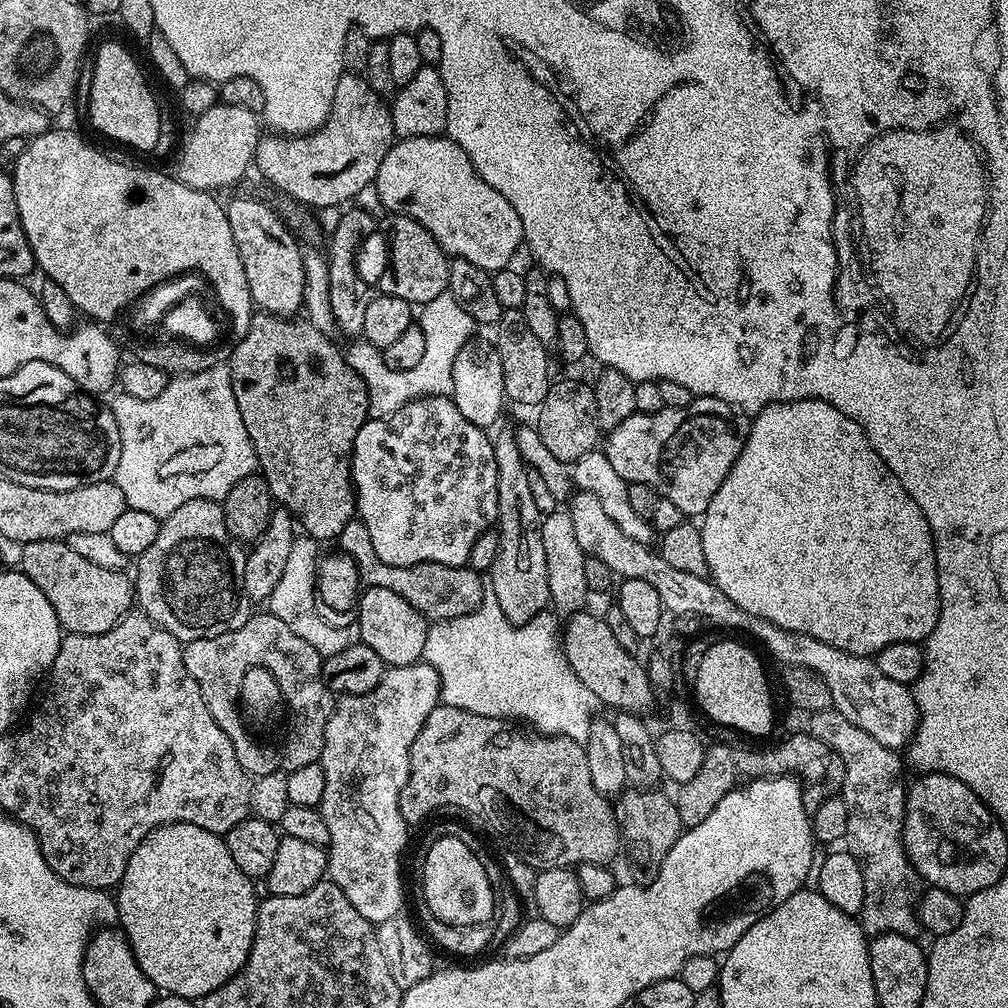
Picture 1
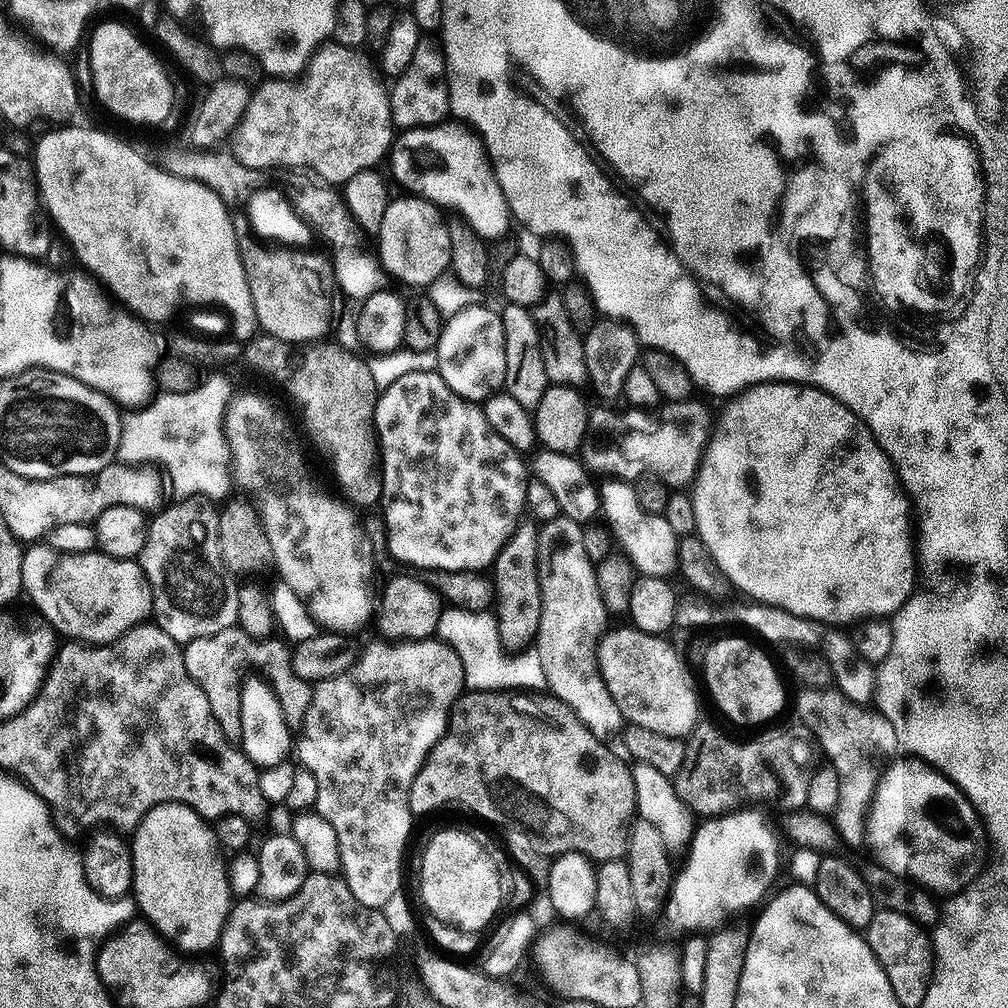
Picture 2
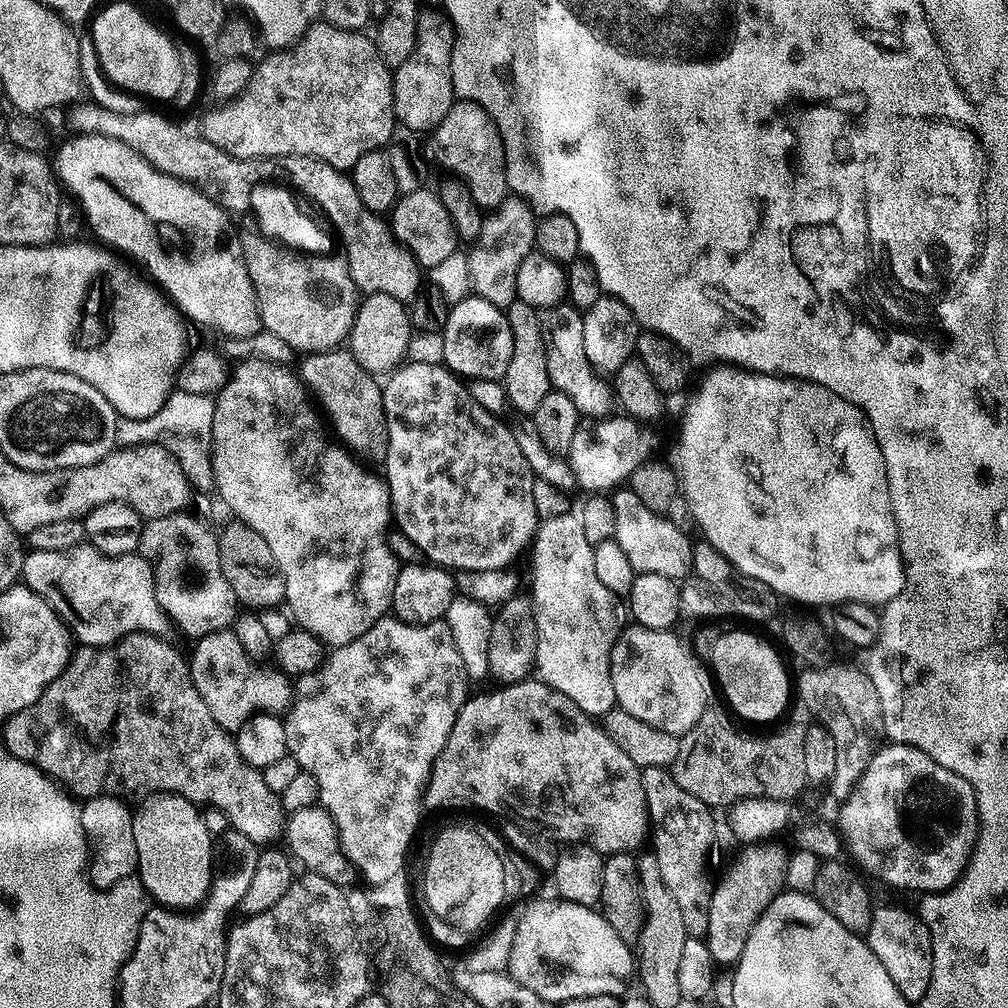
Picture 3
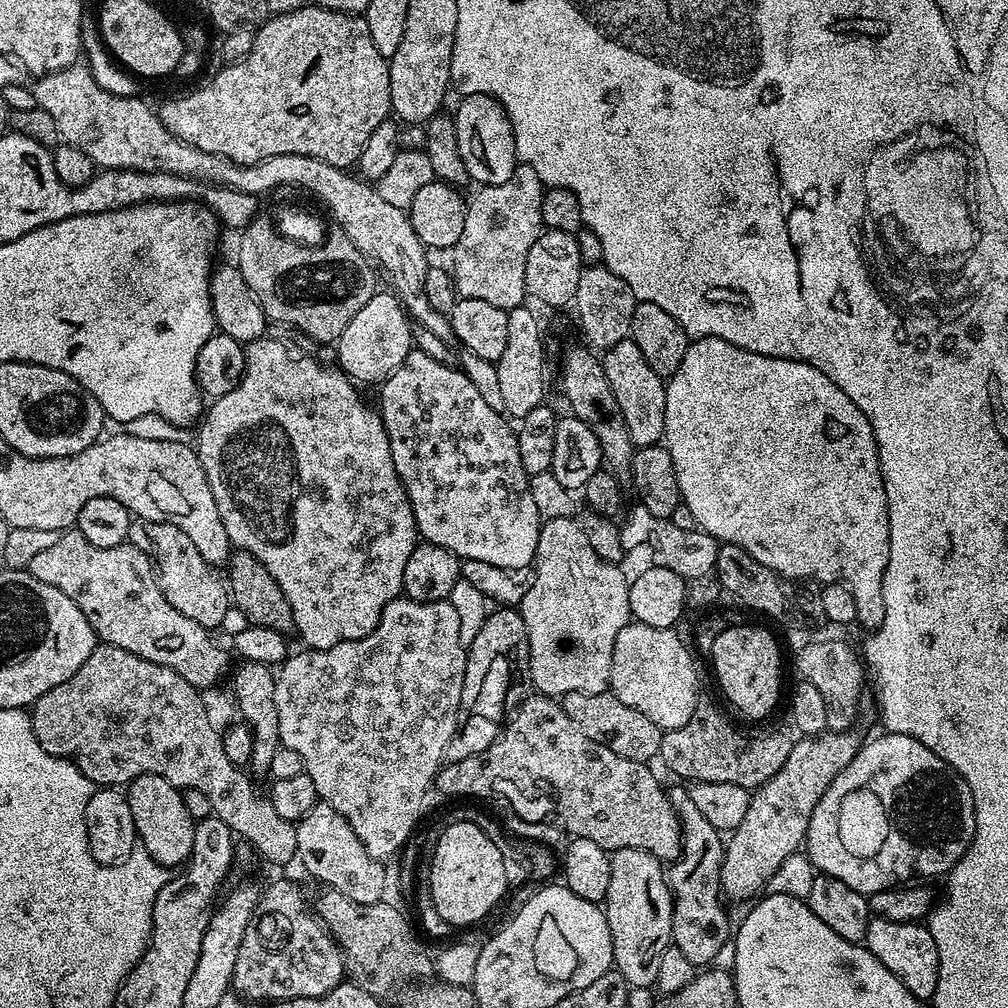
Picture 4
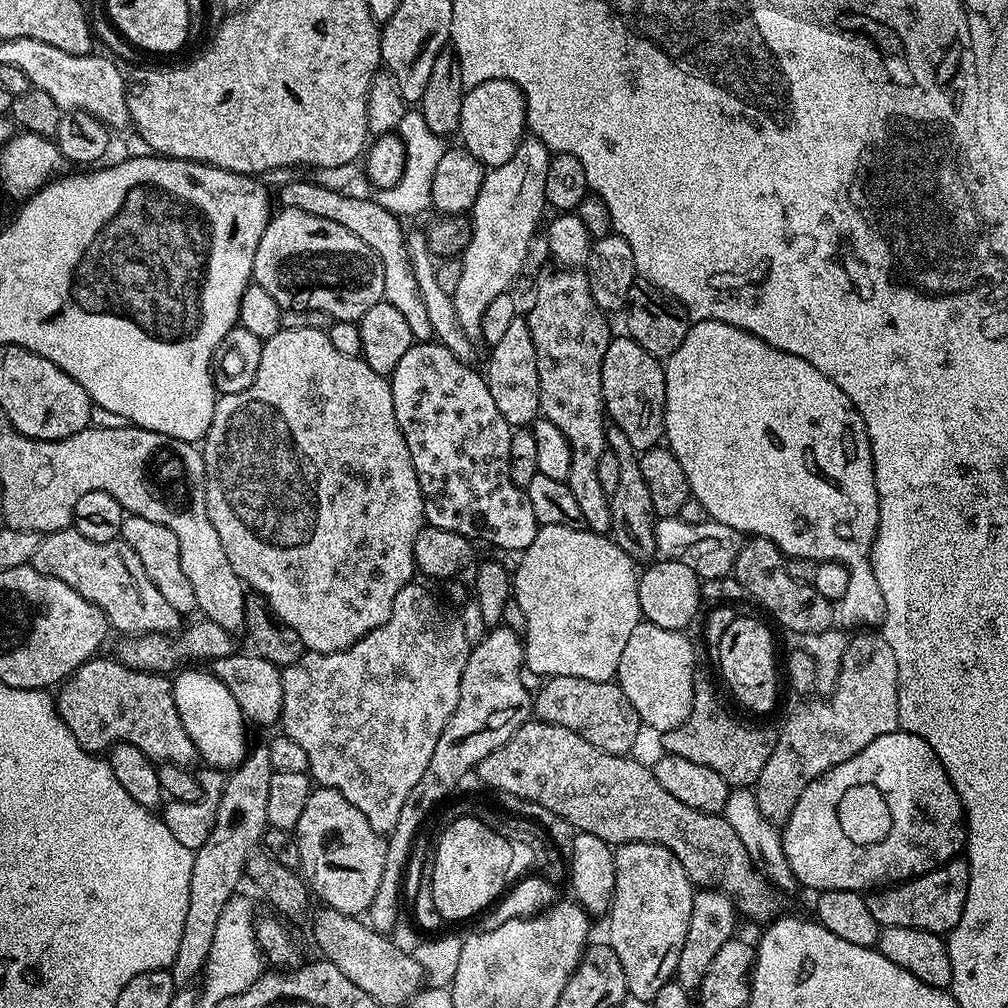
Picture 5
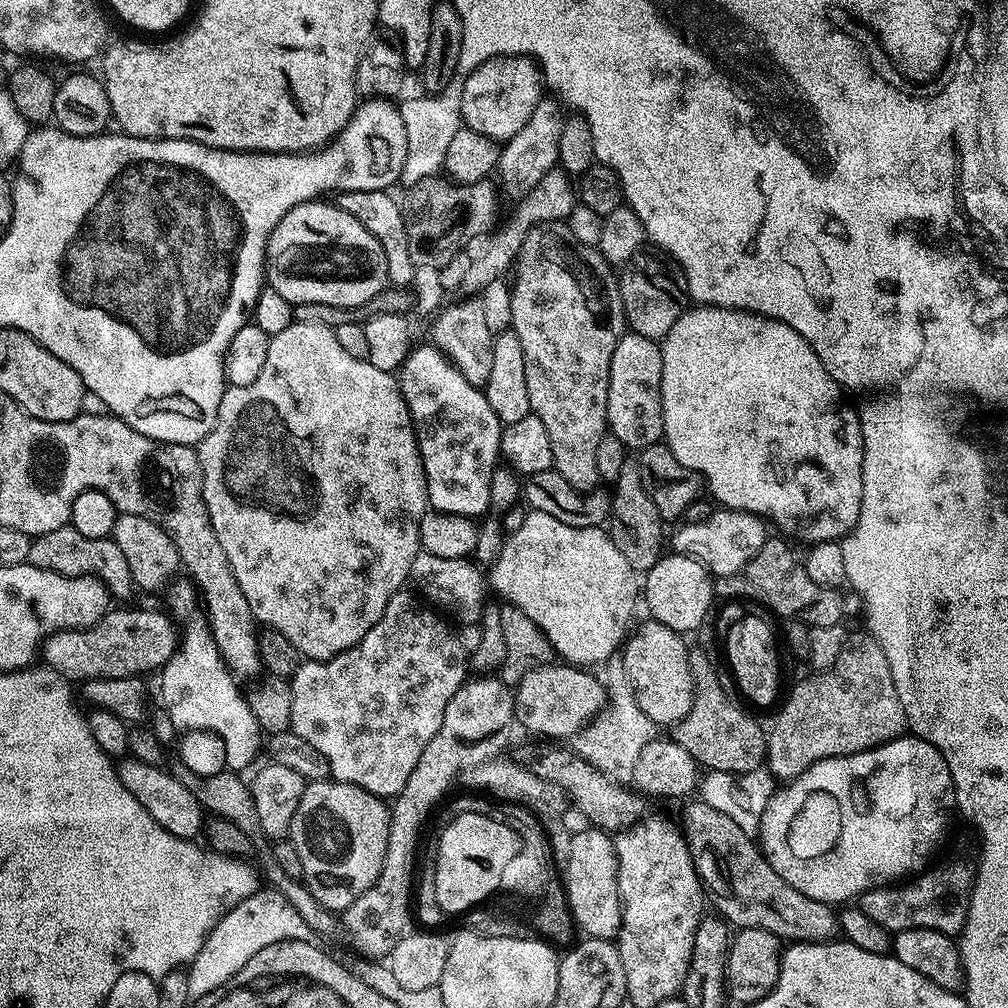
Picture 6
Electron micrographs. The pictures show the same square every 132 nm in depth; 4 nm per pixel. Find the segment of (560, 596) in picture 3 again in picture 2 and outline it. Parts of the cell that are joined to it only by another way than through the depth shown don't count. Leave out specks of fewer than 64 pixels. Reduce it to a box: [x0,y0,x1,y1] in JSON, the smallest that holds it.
[531,516,624,741]

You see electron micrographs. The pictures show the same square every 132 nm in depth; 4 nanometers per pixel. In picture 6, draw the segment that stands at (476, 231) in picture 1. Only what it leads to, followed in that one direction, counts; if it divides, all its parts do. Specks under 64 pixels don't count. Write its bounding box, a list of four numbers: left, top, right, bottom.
[461,56,546,142]

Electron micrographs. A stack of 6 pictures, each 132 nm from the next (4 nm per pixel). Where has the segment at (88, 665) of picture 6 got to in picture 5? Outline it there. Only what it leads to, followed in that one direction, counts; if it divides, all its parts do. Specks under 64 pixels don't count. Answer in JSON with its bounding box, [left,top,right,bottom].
[114,618,234,674]

